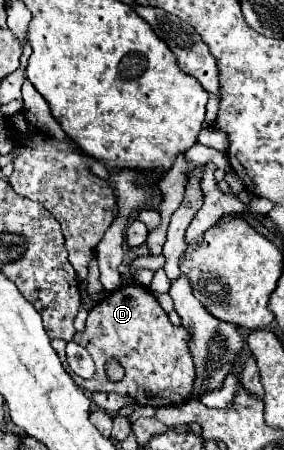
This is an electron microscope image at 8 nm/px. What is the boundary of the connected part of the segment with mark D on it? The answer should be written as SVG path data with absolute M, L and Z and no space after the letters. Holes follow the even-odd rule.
M128 284L98 302L96 308L92 308L88 314L86 330L74 334L72 340L84 346L96 362L96 372L90 380L82 380L72 372L70 366L66 366L66 372L82 390L126 394L134 398L136 404L148 404L154 408L182 404L190 398L194 362L186 346L186 330L182 330L182 326L170 324L168 314L144 286ZM108 358L116 358L124 366L126 374L120 382L112 382L104 374L104 364Z

